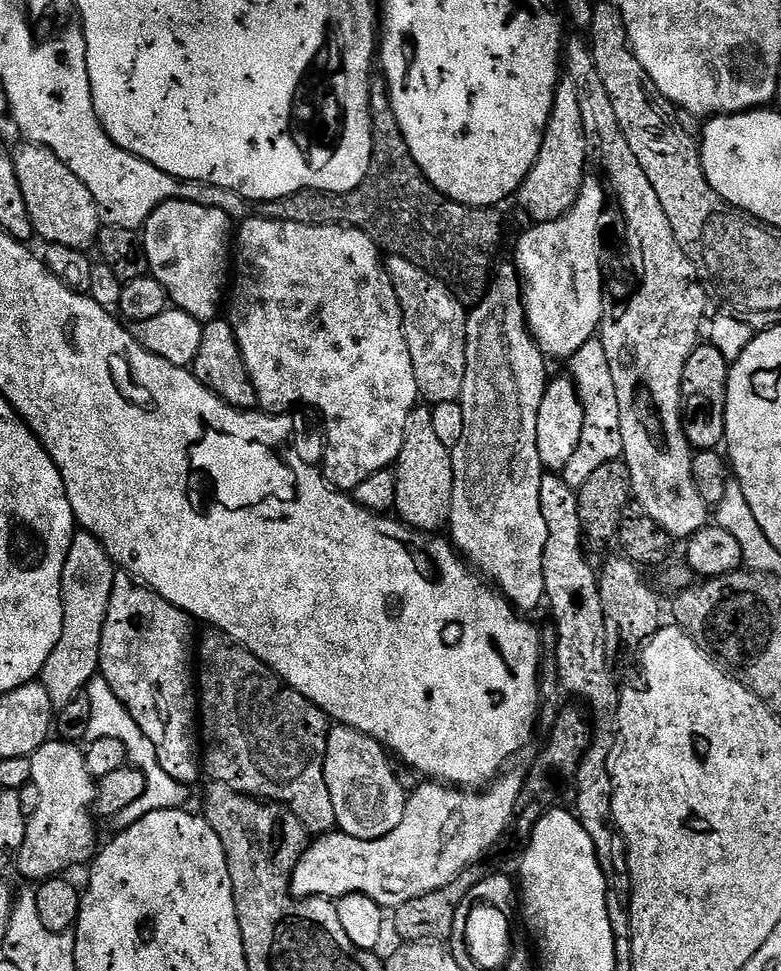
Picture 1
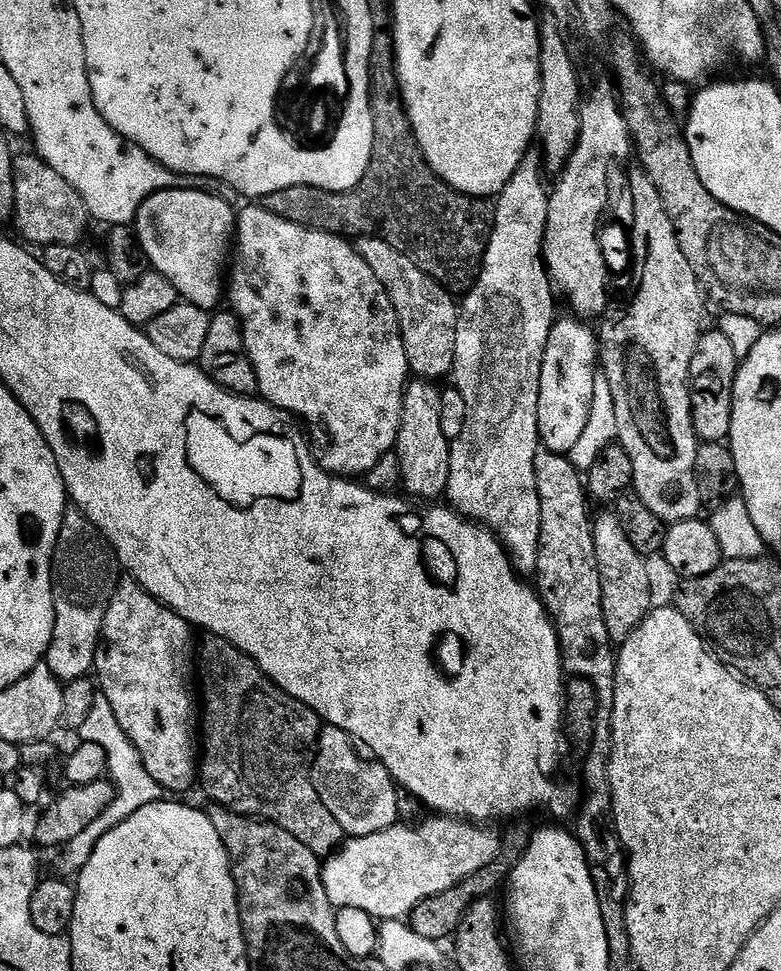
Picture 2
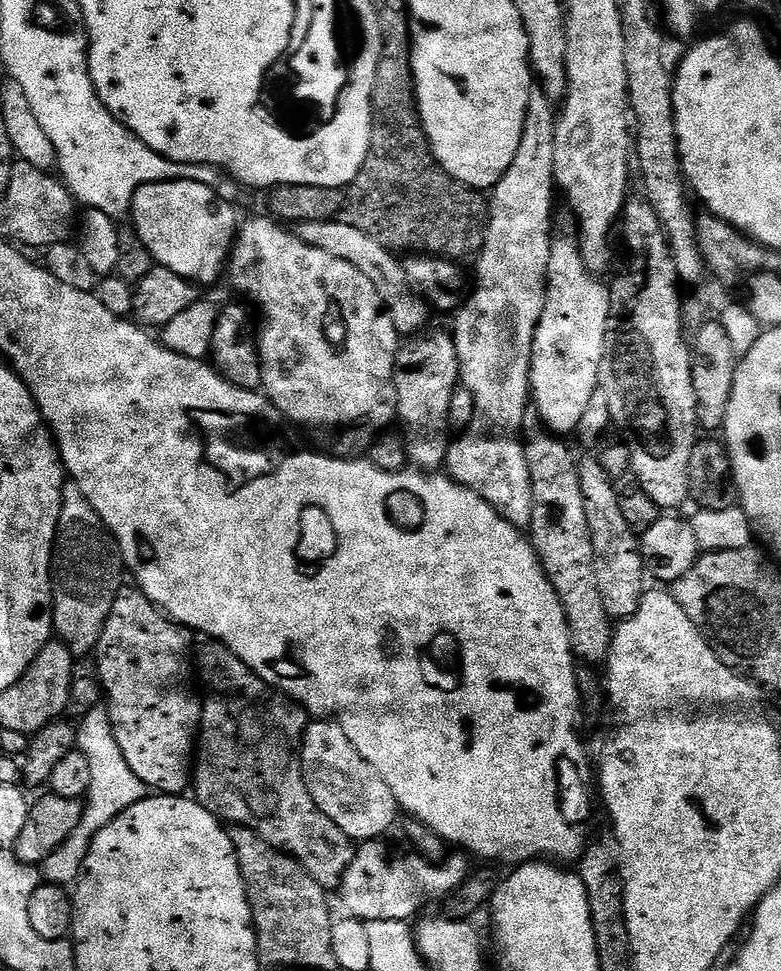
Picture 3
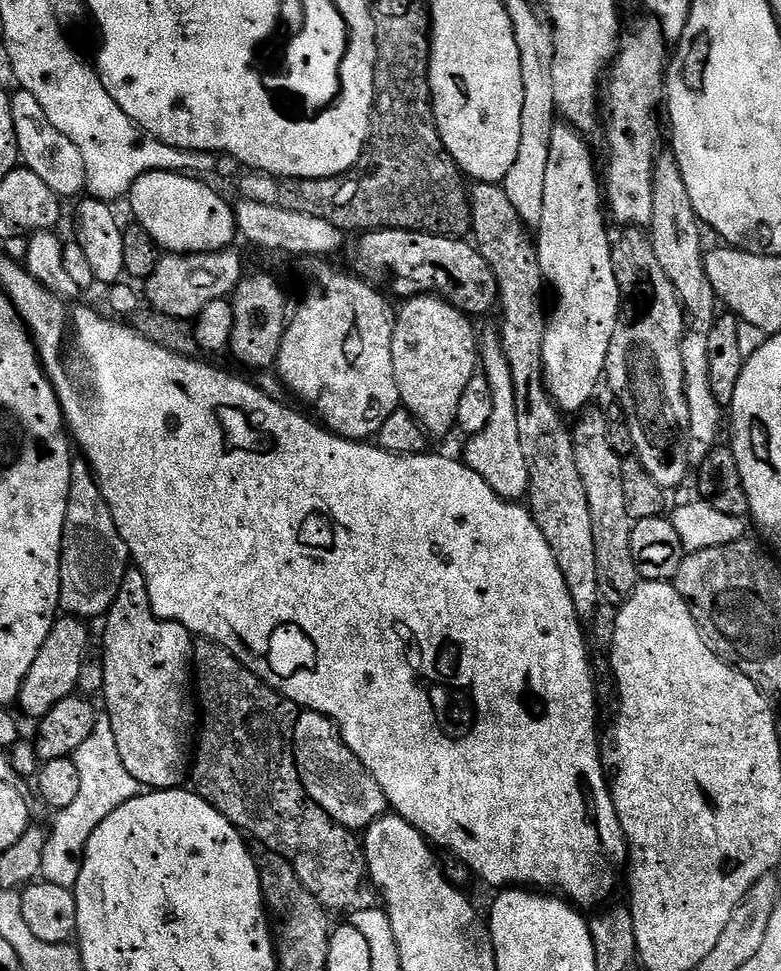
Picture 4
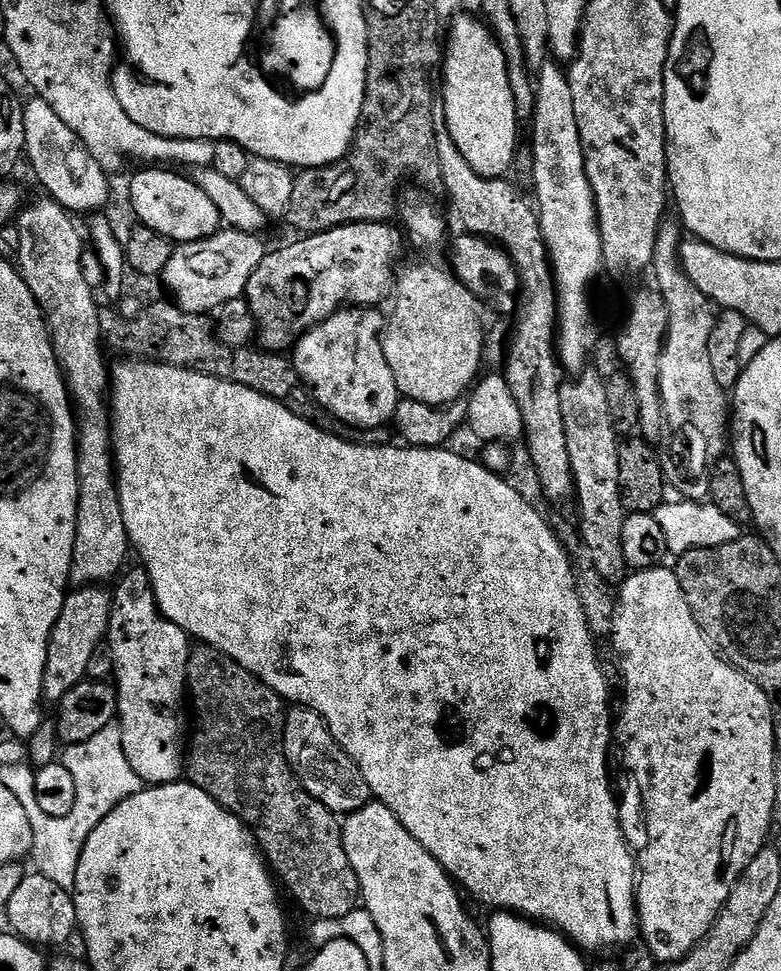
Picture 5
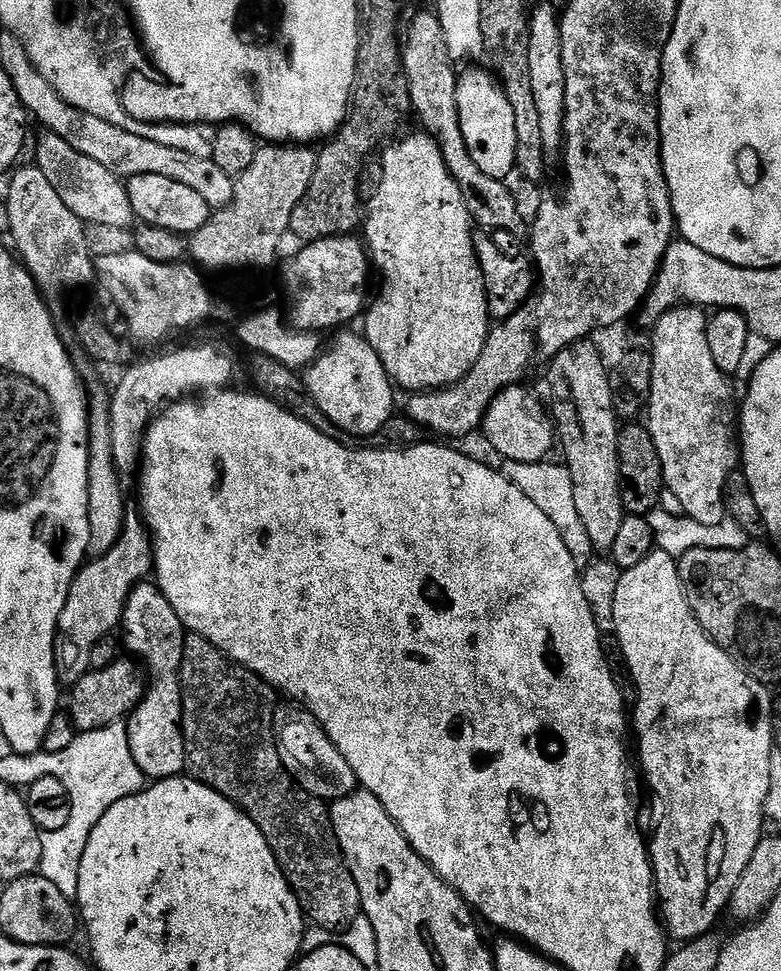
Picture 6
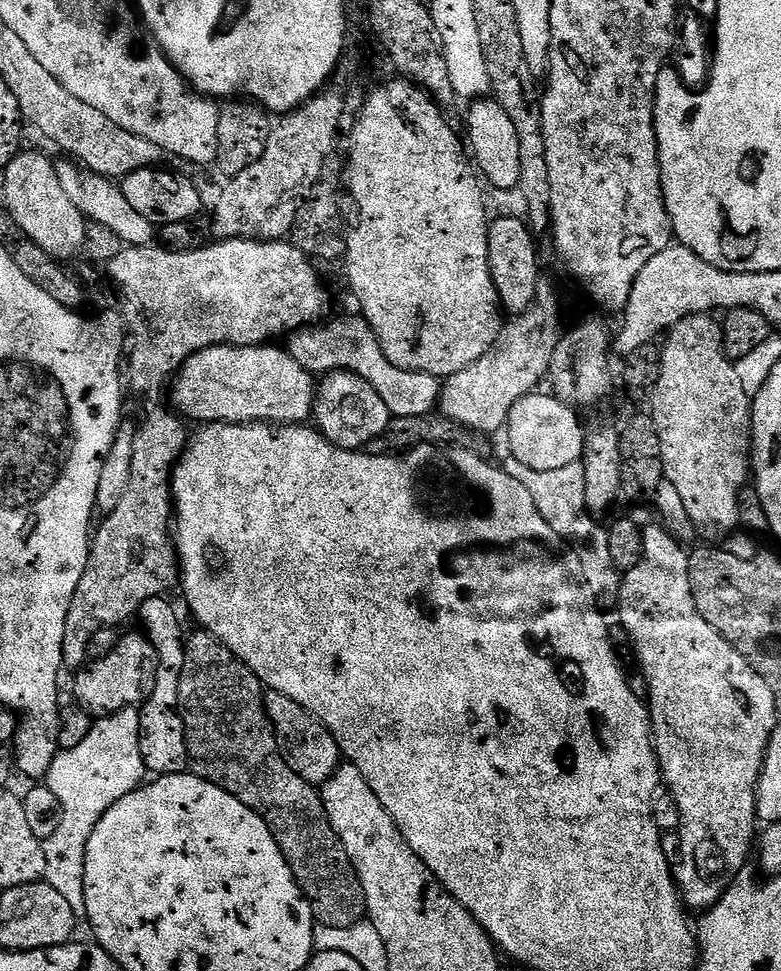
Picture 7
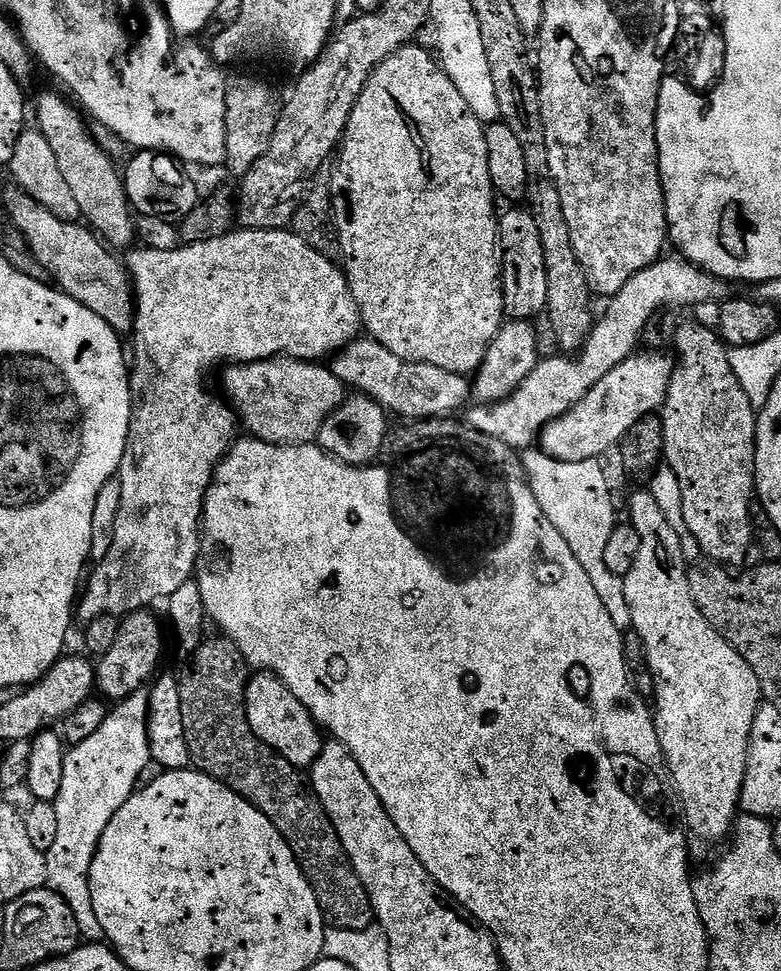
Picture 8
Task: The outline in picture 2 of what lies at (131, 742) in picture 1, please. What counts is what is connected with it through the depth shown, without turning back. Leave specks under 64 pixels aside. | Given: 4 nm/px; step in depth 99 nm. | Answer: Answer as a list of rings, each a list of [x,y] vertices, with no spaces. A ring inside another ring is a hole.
[[[97,694],[94,698],[94,707],[90,710],[90,718],[86,718],[86,722],[80,727],[78,736],[81,741],[94,742],[98,746],[102,746],[102,750],[106,750],[107,775],[115,785],[115,796],[110,802],[110,806],[103,810],[100,817],[95,818],[94,822],[86,827],[86,830],[63,846],[60,852],[62,853],[60,868],[65,872],[61,873],[68,878],[75,877],[83,870],[86,862],[90,862],[90,854],[94,854],[94,846],[98,846],[100,839],[110,830],[114,830],[114,826],[126,822],[126,818],[130,818],[130,814],[142,810],[142,806],[150,806],[162,796],[158,782],[154,782],[154,778],[150,778],[138,750],[132,745],[130,738],[126,738],[126,730],[122,730],[122,726],[118,726],[118,718],[114,718],[114,709],[102,694]]]

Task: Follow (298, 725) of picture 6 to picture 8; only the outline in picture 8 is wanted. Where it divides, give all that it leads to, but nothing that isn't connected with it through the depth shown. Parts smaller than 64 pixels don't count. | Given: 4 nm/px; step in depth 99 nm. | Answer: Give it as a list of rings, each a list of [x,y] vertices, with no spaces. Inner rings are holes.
[[[257,671],[246,686],[244,705],[246,718],[262,743],[270,746],[270,750],[274,750],[295,768],[311,769],[322,747],[321,729],[306,710],[306,706],[302,706],[302,702],[298,702],[298,698],[294,698],[294,694],[286,690],[286,686],[277,676],[270,672]]]

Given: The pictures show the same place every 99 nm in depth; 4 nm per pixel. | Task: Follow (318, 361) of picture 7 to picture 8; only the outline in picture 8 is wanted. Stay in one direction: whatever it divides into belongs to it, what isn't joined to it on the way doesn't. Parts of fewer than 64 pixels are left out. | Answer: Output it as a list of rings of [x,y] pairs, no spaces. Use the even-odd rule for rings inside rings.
[[[354,338],[331,357],[330,367],[344,385],[378,402],[393,417],[405,416],[405,421],[451,417],[470,400],[470,380],[467,375],[442,370],[422,362],[406,362],[398,354],[390,354],[386,346],[371,338]]]

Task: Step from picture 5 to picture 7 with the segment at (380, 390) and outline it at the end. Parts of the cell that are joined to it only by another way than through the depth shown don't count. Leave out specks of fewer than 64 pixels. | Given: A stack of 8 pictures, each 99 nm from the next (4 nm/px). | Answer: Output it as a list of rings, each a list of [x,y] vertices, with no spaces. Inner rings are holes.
[[[356,372],[327,373],[317,383],[316,405],[312,408],[312,416],[315,427],[325,440],[329,440],[335,448],[351,448],[353,450],[363,449],[365,446],[371,445],[372,440],[383,437],[387,430],[387,424],[393,418],[386,402],[382,402],[382,398],[378,398],[378,390],[374,390],[374,386],[370,386],[370,382],[366,382],[366,378],[362,378]]]

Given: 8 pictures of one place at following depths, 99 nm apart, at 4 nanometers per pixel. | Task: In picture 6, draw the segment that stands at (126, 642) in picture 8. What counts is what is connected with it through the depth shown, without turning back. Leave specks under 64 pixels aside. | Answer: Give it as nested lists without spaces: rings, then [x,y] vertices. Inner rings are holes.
[[[118,658],[109,668],[90,670],[78,683],[71,685],[72,697],[69,700],[67,697],[66,712],[77,733],[121,723],[140,705],[146,691],[146,672],[135,659],[127,659]]]

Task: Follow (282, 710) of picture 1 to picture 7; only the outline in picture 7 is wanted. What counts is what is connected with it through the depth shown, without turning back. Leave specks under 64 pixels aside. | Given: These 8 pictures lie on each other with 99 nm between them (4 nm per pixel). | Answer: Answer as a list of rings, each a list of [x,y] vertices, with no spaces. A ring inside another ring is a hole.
[[[196,630],[191,636],[192,633],[184,640],[184,661],[178,686],[191,775],[226,790],[226,794],[234,794],[242,806],[250,806],[250,810],[270,826],[270,834],[274,834],[274,842],[278,842],[298,886],[310,902],[317,924],[345,928],[361,923],[366,916],[362,882],[338,834],[334,834],[334,826],[330,826],[317,785],[298,778],[280,757],[276,736],[268,721],[264,685],[225,644],[218,642],[216,636],[203,630]]]

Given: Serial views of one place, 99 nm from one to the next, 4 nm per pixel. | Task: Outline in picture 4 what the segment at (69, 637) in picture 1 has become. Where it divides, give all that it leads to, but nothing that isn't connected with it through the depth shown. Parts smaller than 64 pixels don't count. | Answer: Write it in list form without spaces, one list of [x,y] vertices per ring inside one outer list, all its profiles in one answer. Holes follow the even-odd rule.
[[[73,459],[60,551],[60,612],[79,616],[85,622],[92,622],[95,616],[103,617],[114,598],[118,598],[118,586],[122,586],[122,578],[126,578],[129,567],[128,547],[114,526],[114,514],[110,514],[110,506],[106,506],[106,498],[102,498],[92,469],[87,460]]]

